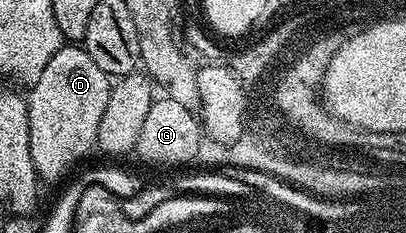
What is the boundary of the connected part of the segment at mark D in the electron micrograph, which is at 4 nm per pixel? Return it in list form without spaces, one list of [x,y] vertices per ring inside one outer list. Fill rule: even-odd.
[[[64,46],[52,54],[52,62],[48,62],[40,78],[29,85],[26,96],[32,166],[39,181],[64,179],[77,160],[95,151],[97,131],[108,107],[111,87],[111,77],[92,62],[85,47]]]

